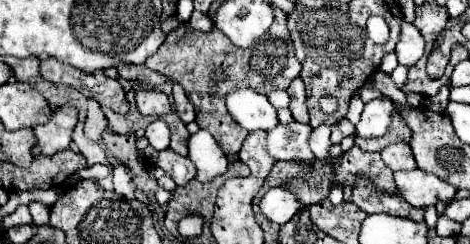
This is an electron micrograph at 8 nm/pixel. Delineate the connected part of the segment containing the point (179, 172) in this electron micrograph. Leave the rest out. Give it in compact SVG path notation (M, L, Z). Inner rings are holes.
M164 149L158 153L158 167L164 169L174 179L176 185L186 185L196 175L196 168L192 161L170 149ZM186 173L190 173L190 175L186 175Z

